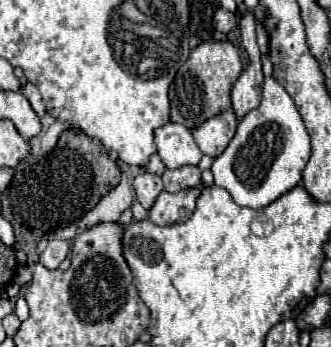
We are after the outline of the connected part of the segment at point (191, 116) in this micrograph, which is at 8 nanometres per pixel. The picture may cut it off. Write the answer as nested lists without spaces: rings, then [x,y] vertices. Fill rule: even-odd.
[[[229,40],[199,44],[195,50],[191,50],[187,62],[177,70],[177,76],[169,88],[171,120],[187,128],[197,128],[201,122],[209,120],[211,116],[229,110],[231,108],[229,92],[235,80],[239,78],[241,70],[243,64],[239,52]]]

